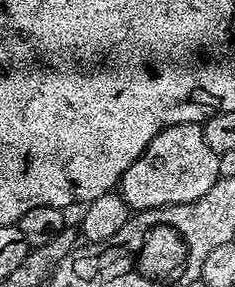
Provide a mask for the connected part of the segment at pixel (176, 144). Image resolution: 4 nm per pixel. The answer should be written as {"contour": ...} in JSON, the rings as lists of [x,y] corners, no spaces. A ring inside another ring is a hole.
{"contour":[[[185,123],[160,131],[135,160],[133,167],[125,171],[117,189],[128,209],[138,211],[193,203],[193,199],[201,199],[201,195],[205,195],[219,178],[219,154],[205,143],[202,124]]]}

